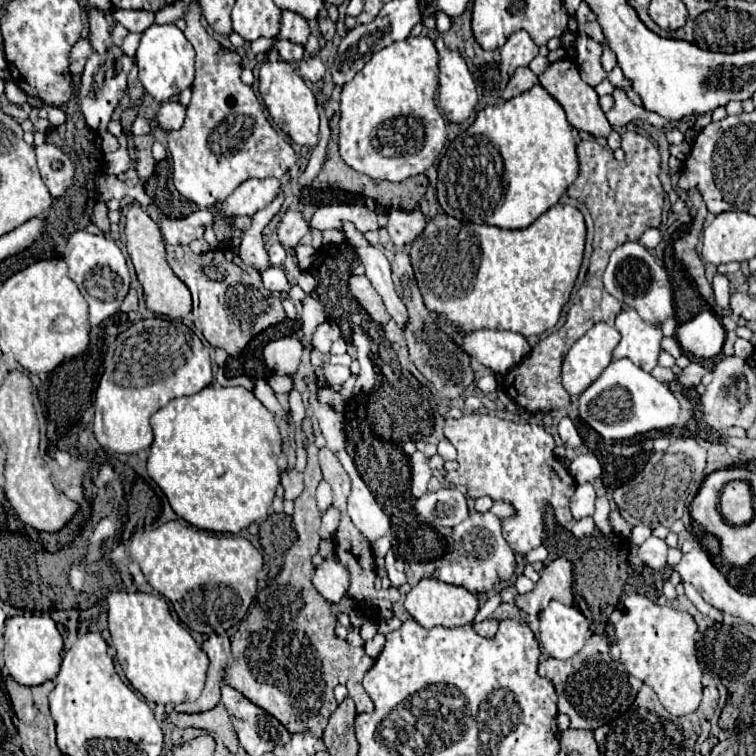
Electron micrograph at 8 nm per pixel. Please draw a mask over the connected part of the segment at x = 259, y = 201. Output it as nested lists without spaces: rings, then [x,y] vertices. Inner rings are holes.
[[[253,179],[241,183],[219,207],[225,219],[235,219],[235,215],[253,215],[263,209],[279,191],[281,183],[277,179]]]

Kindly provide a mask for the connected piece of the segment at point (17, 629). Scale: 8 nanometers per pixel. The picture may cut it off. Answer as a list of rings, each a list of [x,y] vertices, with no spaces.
[[[21,615],[7,619],[5,625],[5,667],[9,675],[21,685],[41,685],[49,679],[55,679],[61,665],[63,639],[55,627],[55,621],[49,615]]]

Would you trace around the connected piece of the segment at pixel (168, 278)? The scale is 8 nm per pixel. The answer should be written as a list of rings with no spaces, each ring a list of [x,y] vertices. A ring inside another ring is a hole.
[[[131,205],[125,217],[127,217],[127,225],[125,225],[127,253],[142,287],[147,309],[155,315],[182,319],[187,313],[191,313],[191,293],[187,291],[187,285],[171,271],[171,267],[165,261],[165,243],[161,239],[158,224],[139,205]]]

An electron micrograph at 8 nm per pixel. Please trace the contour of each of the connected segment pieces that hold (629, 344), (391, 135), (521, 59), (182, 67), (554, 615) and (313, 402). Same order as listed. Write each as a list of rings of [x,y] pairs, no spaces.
[[[627,307],[617,315],[615,327],[621,333],[621,341],[613,351],[613,359],[627,357],[637,367],[651,373],[653,367],[657,367],[657,359],[661,353],[661,325],[643,321],[635,309]]]
[[[407,37],[377,51],[341,89],[339,151],[343,161],[383,181],[425,173],[447,141],[447,125],[435,105],[437,51],[429,37]]]
[[[527,31],[513,33],[501,49],[501,67],[511,77],[517,67],[529,65],[533,57],[539,55],[539,47],[533,43]]]
[[[151,25],[149,29],[145,29],[135,61],[139,67],[141,85],[157,101],[169,101],[171,97],[189,89],[193,83],[195,51],[185,39],[183,31],[179,31],[175,25]]]
[[[551,601],[539,615],[539,643],[549,657],[571,659],[591,635],[589,621],[577,607]]]
[[[307,381],[309,391],[309,409],[313,417],[319,421],[321,433],[327,439],[327,449],[337,453],[345,449],[345,431],[343,431],[343,415],[335,413],[327,403],[319,403],[319,387],[313,381]]]

